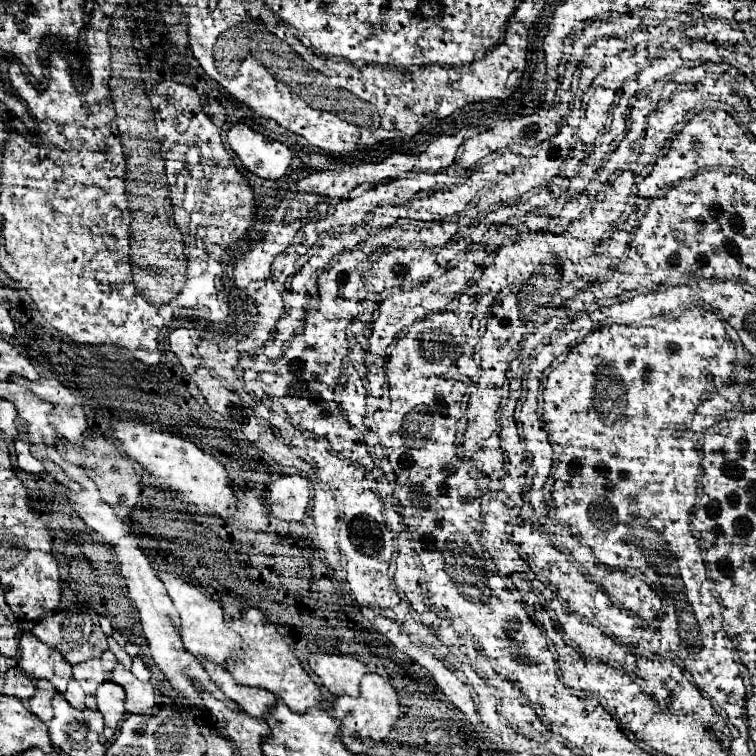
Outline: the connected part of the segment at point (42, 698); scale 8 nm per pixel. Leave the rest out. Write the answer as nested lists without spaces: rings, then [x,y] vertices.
[[[39,679],[37,681],[37,689],[35,695],[29,699],[29,707],[31,711],[41,719],[41,721],[49,721],[53,717],[53,707],[51,707],[51,697],[55,695],[55,689],[49,681]]]

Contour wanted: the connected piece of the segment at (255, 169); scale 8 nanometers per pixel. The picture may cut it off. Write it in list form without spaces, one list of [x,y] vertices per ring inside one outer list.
[[[237,123],[229,129],[227,141],[243,167],[265,180],[281,179],[289,168],[293,153],[279,141],[269,141],[261,133]]]

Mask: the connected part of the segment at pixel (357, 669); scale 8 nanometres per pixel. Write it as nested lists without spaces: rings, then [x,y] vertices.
[[[325,653],[309,655],[309,667],[321,679],[321,683],[337,697],[339,695],[357,697],[360,694],[361,677],[367,671],[365,665],[355,657]]]

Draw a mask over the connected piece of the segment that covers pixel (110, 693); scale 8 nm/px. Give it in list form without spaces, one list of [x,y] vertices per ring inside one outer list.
[[[105,681],[99,689],[97,689],[97,703],[99,703],[99,711],[103,713],[105,719],[105,729],[107,733],[103,733],[105,739],[113,737],[115,729],[119,727],[119,723],[125,719],[125,691],[121,685]]]

